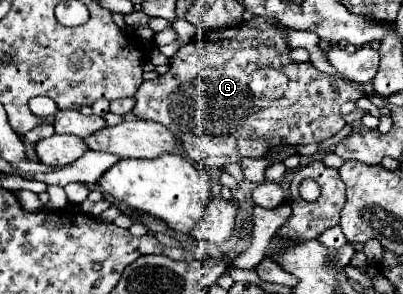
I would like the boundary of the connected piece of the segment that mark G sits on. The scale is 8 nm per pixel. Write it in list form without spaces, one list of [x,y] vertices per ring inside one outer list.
[[[255,17],[253,21],[245,21],[229,29],[205,33],[201,41],[183,45],[175,53],[169,73],[155,81],[145,81],[137,89],[137,103],[131,113],[139,119],[157,121],[171,129],[181,139],[187,155],[199,165],[221,167],[225,163],[239,163],[245,157],[259,159],[279,145],[301,147],[333,137],[345,127],[341,105],[345,101],[359,101],[365,97],[363,85],[327,75],[311,63],[293,63],[289,59],[291,49],[283,35],[275,31],[275,23],[277,21],[273,19]]]

